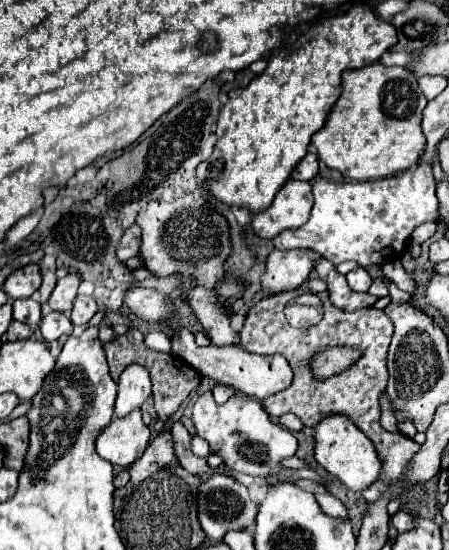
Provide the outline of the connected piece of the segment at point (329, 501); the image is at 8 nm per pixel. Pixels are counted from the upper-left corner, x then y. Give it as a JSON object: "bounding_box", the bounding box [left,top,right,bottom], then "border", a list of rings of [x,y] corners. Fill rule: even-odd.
{"bounding_box":[321,486,347,518],"border":[[[321,486],[321,508],[325,514],[333,516],[333,518],[347,518],[347,510],[345,506],[341,504],[341,500],[337,500],[331,492],[327,492],[323,486]]]}

